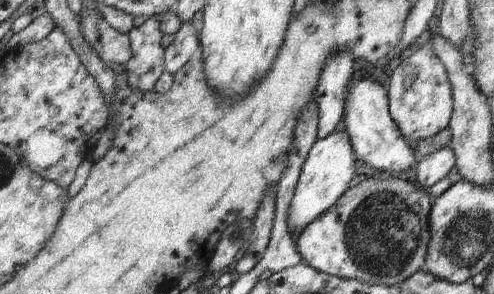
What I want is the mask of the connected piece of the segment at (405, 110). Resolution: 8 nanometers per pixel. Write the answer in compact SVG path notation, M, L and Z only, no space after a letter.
M437 28L431 29L430 41L402 64L390 71L387 98L392 120L407 140L427 140L449 128L454 111L451 85L442 62L435 56L431 42L437 34Z

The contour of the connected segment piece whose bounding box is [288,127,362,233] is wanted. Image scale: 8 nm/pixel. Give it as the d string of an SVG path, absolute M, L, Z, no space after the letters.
M341 127L330 136L318 139L312 146L302 169L300 170L298 184L290 208L288 208L288 225L290 233L303 230L310 222L324 214L345 194L351 187L351 181L361 170L361 165L356 159L352 142L348 132Z

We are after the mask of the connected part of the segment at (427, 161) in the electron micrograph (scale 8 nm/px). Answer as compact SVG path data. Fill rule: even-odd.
M450 147L442 148L418 161L410 177L421 189L428 191L436 182L447 178L454 166L454 152Z

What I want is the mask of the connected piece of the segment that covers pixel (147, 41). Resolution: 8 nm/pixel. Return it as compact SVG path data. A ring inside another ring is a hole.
M161 14L150 17L140 28L133 29L127 34L131 43L132 58L127 63L125 76L128 80L129 88L142 93L151 92L155 88L158 78L165 72L165 49L161 46L163 35L159 30L160 16Z

